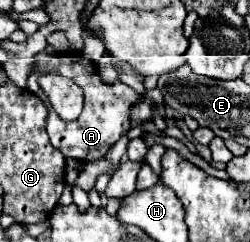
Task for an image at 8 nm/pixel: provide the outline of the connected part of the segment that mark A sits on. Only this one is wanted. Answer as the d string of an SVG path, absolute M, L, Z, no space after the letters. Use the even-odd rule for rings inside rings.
M87 71L83 73L83 79L75 79L77 85L85 91L85 107L83 113L75 121L63 121L52 108L48 97L42 92L36 73L31 73L29 77L29 91L37 95L48 108L47 133L51 143L65 155L73 157L79 161L95 161L107 155L107 151L113 147L113 143L131 127L129 125L129 109L133 103L137 103L143 95L135 93L131 87L125 83L113 83L107 85L101 81L97 71Z

